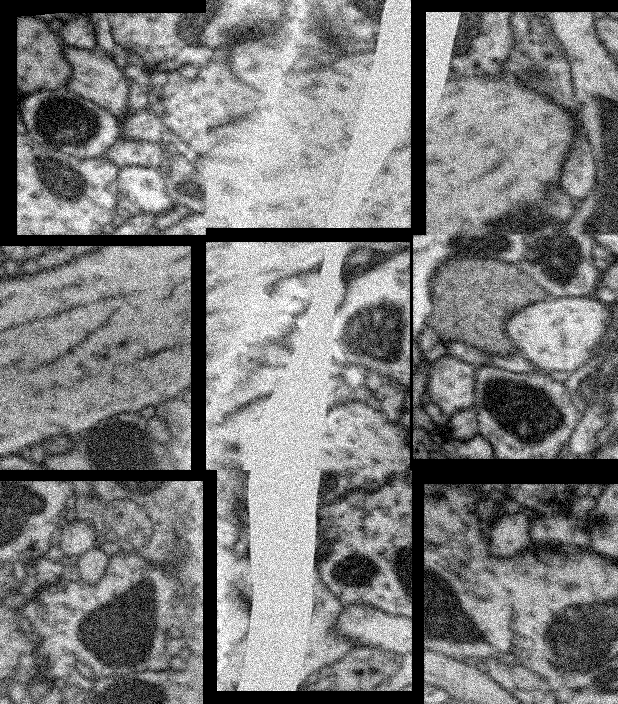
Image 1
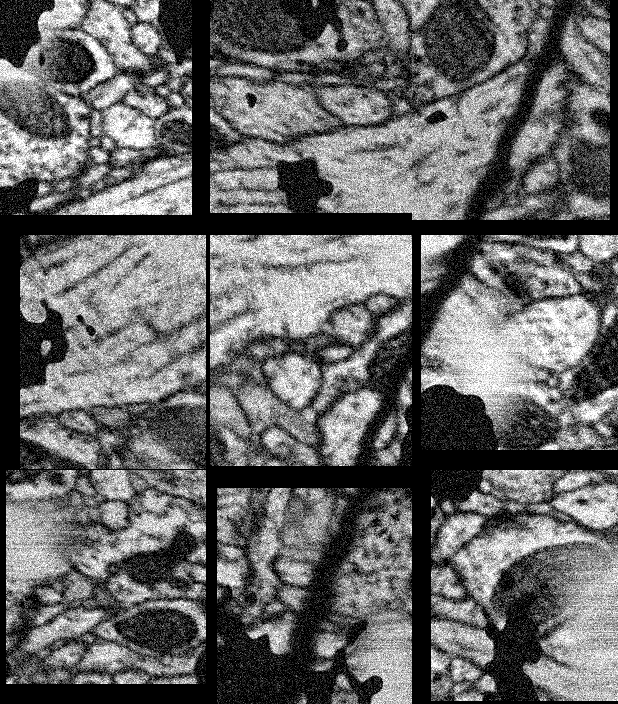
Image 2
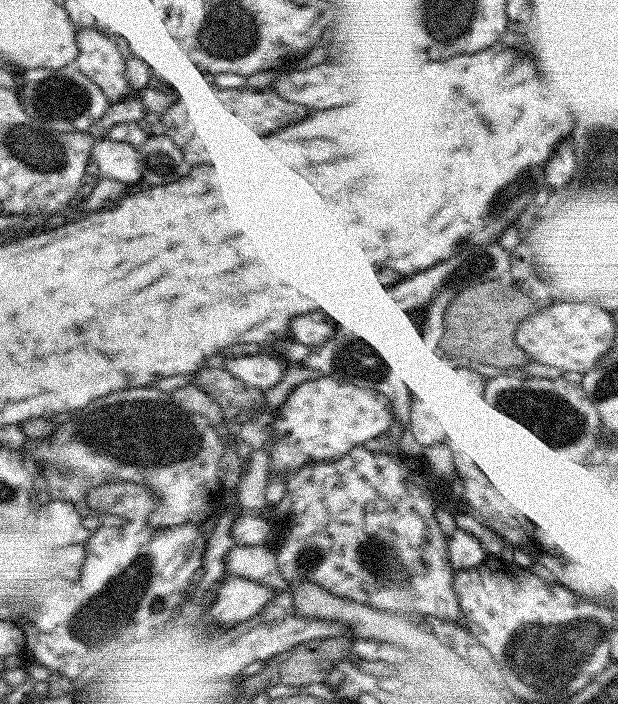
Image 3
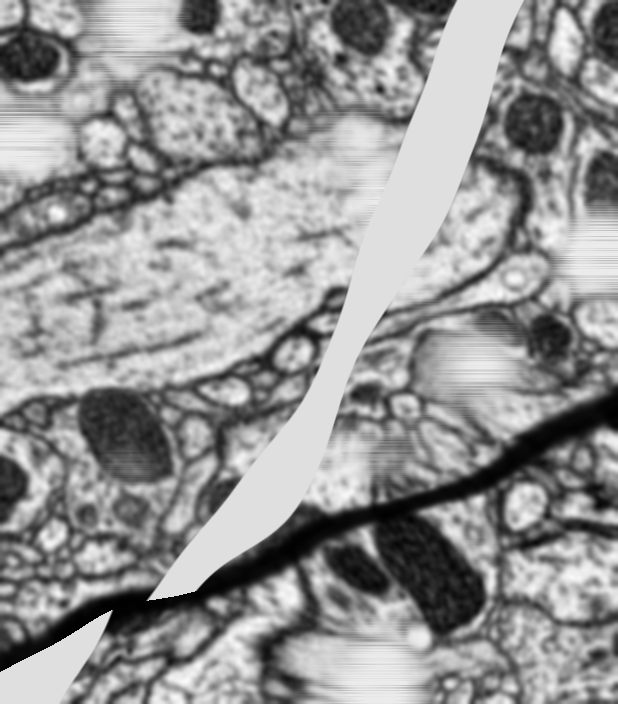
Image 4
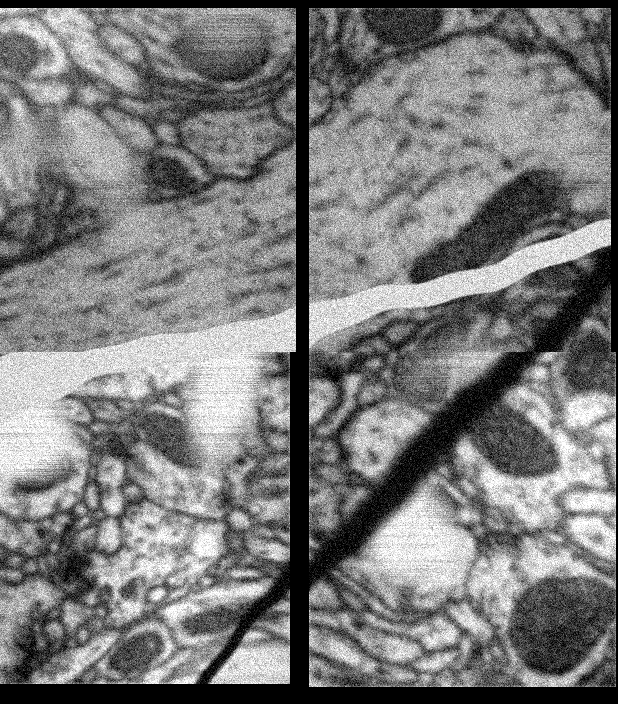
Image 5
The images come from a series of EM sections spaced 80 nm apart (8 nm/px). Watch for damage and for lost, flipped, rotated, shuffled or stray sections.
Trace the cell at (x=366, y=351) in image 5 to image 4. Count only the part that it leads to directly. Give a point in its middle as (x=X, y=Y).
(x=294, y=354)

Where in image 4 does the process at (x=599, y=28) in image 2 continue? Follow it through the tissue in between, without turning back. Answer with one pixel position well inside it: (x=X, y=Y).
(x=594, y=76)

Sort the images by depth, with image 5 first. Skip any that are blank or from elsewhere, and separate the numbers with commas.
5, 2, 3, 1, 4

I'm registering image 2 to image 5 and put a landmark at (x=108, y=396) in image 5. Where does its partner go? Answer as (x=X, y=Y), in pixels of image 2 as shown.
(x=122, y=401)

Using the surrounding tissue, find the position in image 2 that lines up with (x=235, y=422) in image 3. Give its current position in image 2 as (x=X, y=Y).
(x=259, y=437)

